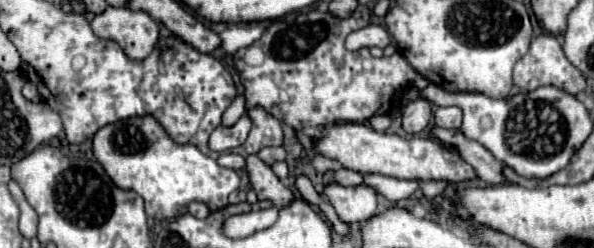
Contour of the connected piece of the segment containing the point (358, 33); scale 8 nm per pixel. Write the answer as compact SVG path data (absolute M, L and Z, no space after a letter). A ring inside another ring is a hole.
M369 24L361 30L355 30L353 34L347 36L345 40L345 48L347 50L359 50L361 46L379 46L379 48L387 48L391 44L391 36L383 26L377 24Z

